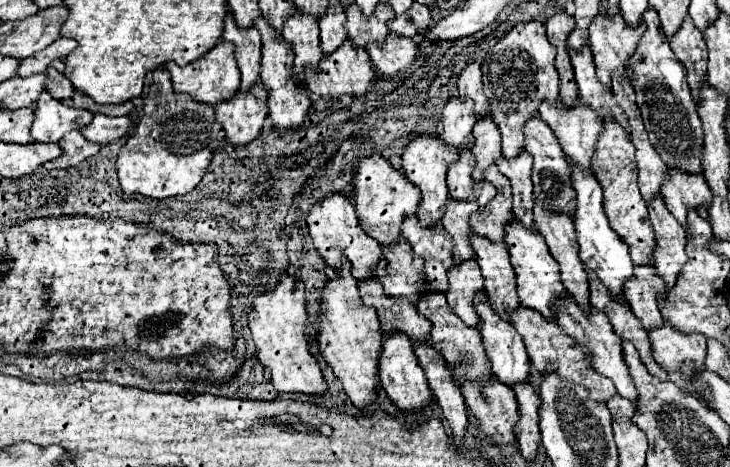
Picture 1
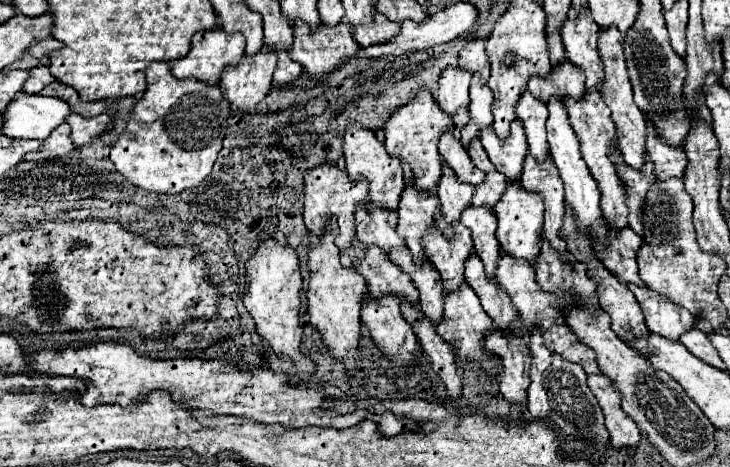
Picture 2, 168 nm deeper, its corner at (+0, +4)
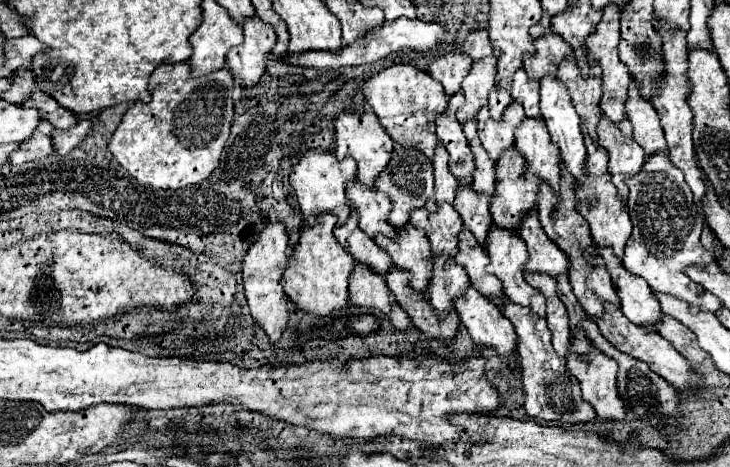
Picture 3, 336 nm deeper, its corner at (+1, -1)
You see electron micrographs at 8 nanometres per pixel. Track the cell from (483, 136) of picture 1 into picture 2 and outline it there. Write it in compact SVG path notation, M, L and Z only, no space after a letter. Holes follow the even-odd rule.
M476 72L472 76L472 82L470 82L470 120L468 124L462 128L462 142L464 146L470 144L470 140L474 140L482 128L490 126L492 124L492 112L490 112L490 106L492 106L492 90L482 84L480 80L480 74Z

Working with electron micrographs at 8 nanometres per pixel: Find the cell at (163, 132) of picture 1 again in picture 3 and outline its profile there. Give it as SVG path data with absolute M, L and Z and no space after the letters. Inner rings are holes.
M187 63L159 65L149 79L149 93L153 99L149 103L137 101L133 107L129 107L121 125L117 127L117 131L109 141L109 151L119 161L119 165L129 171L131 177L149 187L175 191L187 185L201 183L219 165L223 145L229 139L229 127L233 121L231 89L233 89L233 77L227 69L219 69L203 77L189 77Z

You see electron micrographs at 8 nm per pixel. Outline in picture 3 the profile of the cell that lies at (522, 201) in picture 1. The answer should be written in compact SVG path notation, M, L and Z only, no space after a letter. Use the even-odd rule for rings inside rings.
M513 101L505 109L503 119L499 123L489 117L487 105L477 113L477 133L485 151L493 161L499 161L501 153L515 145L515 129L521 125L523 119L525 119L525 113L521 109L521 103L517 101Z

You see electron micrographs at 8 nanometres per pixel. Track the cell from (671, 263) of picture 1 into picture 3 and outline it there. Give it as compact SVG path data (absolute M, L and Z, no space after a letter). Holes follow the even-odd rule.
M601 117L597 135L599 135L599 143L609 153L611 181L617 187L619 197L625 201L625 197L629 195L627 179L635 177L641 171L645 153L643 153L641 145L637 141L633 141L633 129L631 129L629 121L615 125L607 117Z

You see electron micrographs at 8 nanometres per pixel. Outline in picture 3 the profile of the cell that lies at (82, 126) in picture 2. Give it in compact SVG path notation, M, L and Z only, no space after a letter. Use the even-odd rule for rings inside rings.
M81 119L75 127L71 129L55 129L53 131L53 143L55 143L55 149L59 155L67 155L71 149L75 149L87 135L89 135L89 129L93 129L93 123L89 119Z

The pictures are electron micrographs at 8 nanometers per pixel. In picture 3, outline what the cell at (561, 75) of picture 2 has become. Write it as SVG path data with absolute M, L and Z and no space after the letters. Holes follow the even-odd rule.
M549 31L535 41L535 55L525 55L523 69L533 81L539 81L545 75L557 75L557 65L565 57L573 57L573 49L557 33Z

